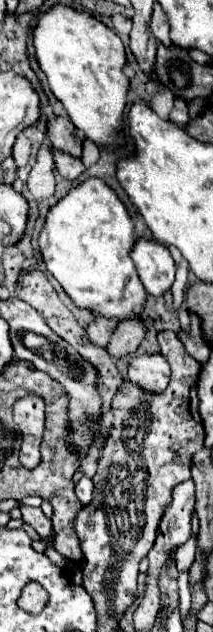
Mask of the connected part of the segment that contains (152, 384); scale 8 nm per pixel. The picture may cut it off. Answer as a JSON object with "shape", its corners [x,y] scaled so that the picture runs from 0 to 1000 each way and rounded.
{"shape":[[[671,560],[606,576],[606,604],[662,611],[671,620],[775,620],[793,592],[793,576],[756,560]]]}

